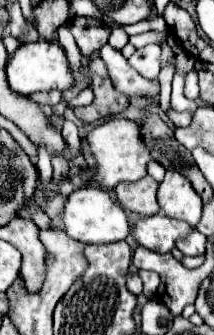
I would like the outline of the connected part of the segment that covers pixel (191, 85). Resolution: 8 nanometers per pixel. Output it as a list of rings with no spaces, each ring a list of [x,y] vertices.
[[[194,70],[186,76],[184,96],[186,96],[186,98],[190,98],[190,100],[196,100],[196,98],[198,98],[198,76],[196,76],[196,72],[194,72]]]

